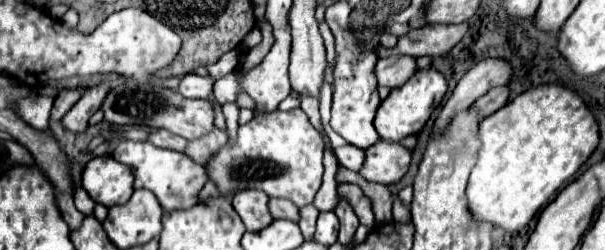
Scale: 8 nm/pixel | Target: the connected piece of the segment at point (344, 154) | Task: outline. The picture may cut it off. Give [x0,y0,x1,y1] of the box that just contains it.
[335,144,365,172]

